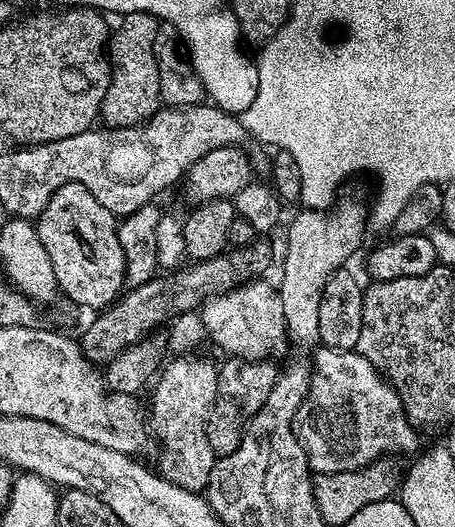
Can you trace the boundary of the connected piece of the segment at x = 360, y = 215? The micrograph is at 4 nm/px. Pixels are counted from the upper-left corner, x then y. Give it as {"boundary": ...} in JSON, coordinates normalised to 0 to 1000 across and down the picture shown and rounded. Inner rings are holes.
{"boundary":[[[738,381],[721,398],[659,397],[659,406],[640,421],[631,436],[631,476],[622,482],[622,537],[611,537],[609,556],[618,569],[618,584],[631,617],[631,638],[642,651],[657,657],[703,655],[697,622],[697,592],[705,584],[705,562],[723,524],[765,503],[763,495],[789,474],[798,459],[798,442],[811,436],[811,398],[789,383]]]}

